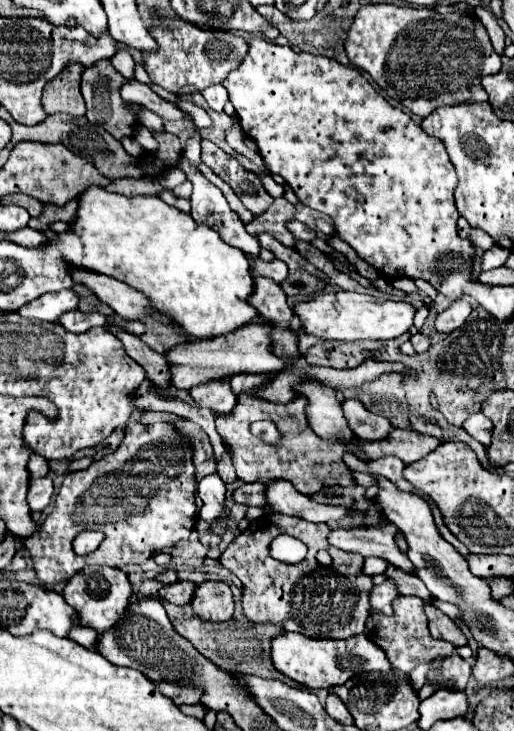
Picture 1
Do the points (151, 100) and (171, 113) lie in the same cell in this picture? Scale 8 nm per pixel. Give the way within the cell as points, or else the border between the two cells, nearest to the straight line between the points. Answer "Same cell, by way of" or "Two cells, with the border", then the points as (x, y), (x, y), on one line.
Same cell, by way of (159, 109)

